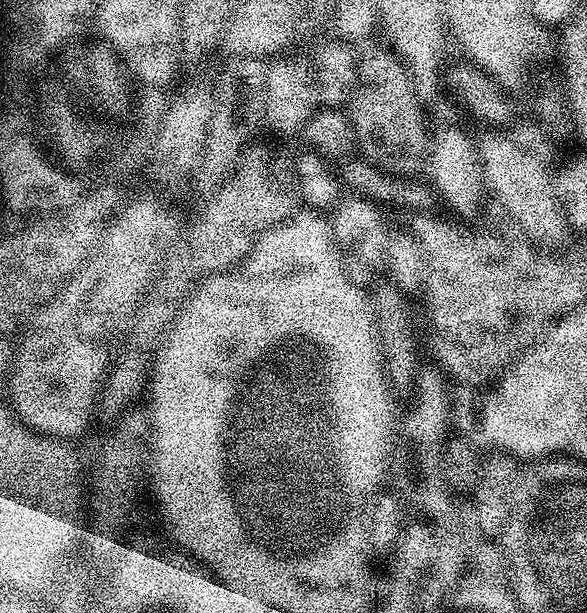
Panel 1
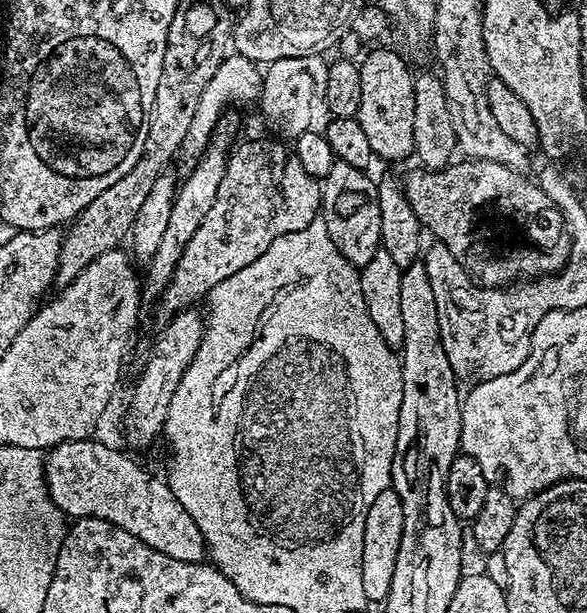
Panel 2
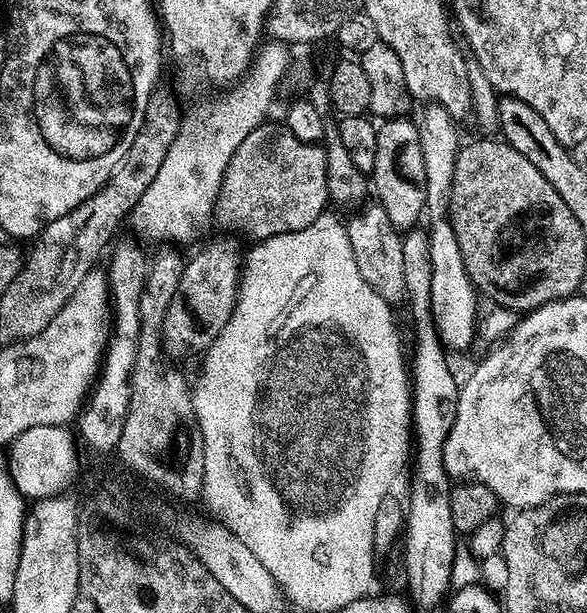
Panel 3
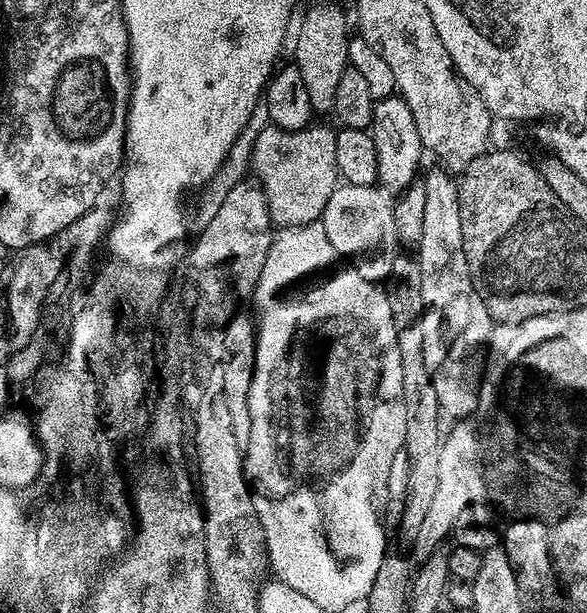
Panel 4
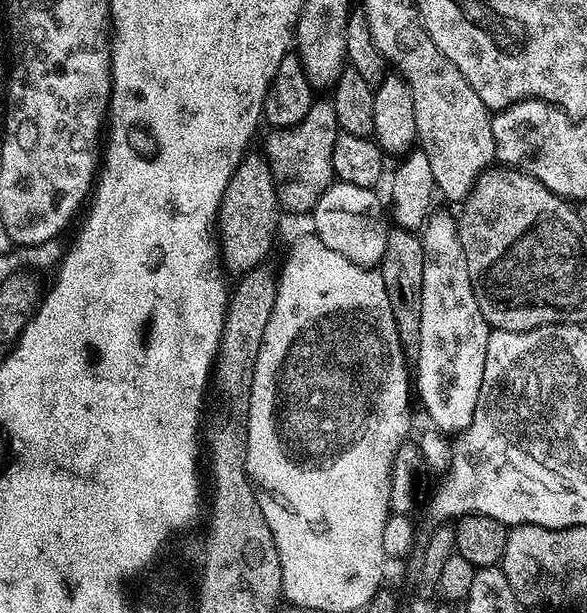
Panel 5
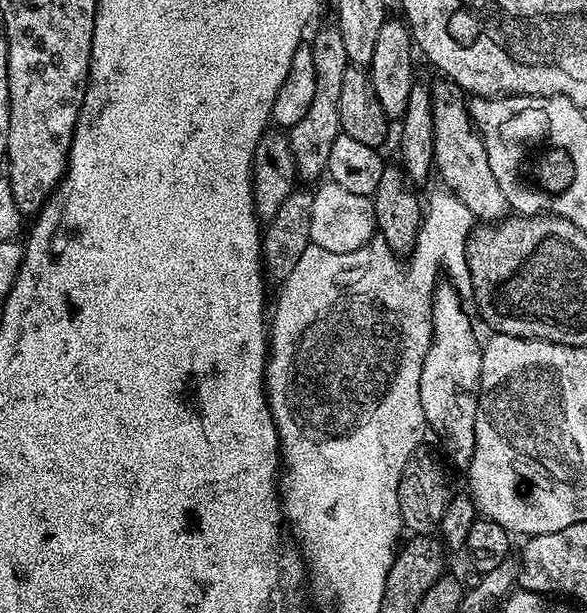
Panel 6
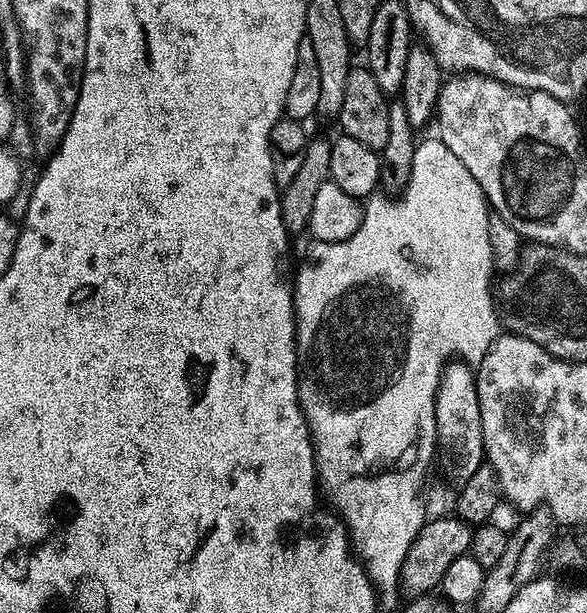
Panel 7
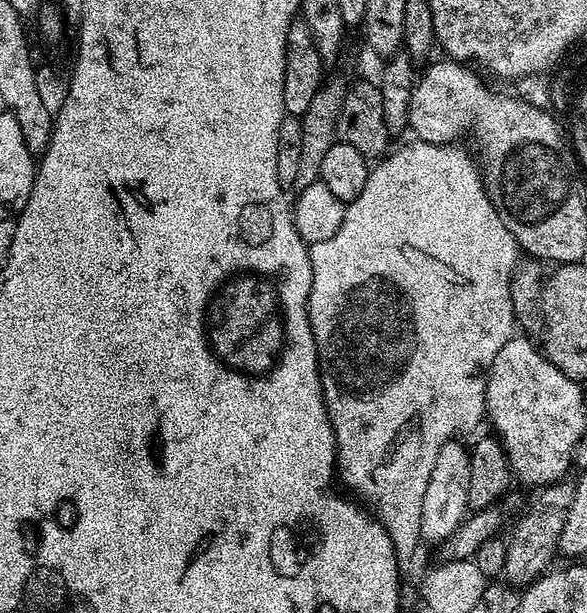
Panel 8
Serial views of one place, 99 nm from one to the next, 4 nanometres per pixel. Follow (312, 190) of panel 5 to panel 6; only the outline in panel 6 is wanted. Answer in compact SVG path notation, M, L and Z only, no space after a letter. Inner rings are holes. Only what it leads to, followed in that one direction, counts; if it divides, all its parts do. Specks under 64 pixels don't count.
M335 26L320 28L316 37L310 40L314 54L314 102L310 110L306 110L306 118L295 124L290 130L288 142L292 147L297 177L302 181L319 181L325 175L330 158L330 146L334 146L334 138L342 135L338 118L338 98L342 91L342 74L349 68L346 58L346 46L342 46L342 34Z

